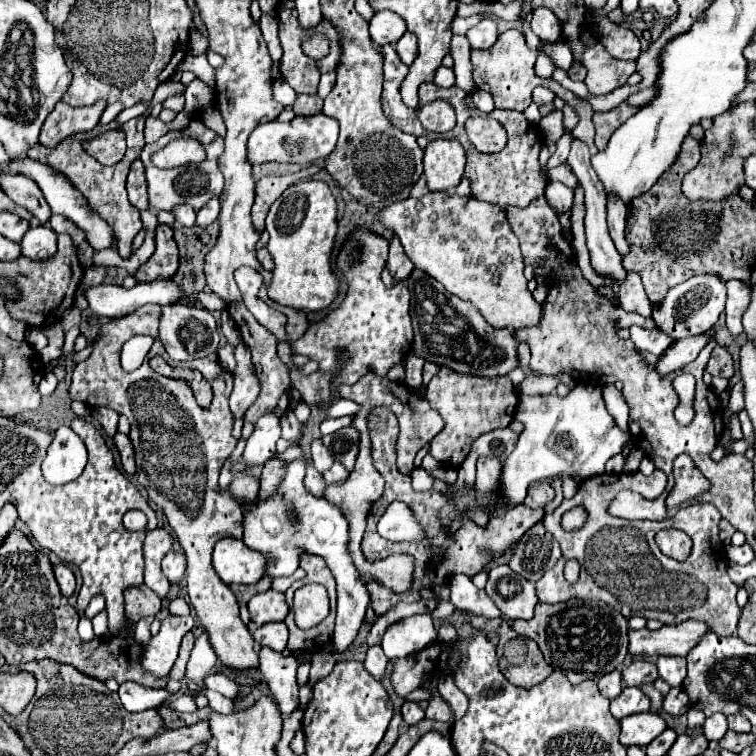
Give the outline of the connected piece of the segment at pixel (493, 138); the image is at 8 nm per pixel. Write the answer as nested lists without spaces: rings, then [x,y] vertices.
[[[467,120],[465,130],[467,130],[471,144],[479,152],[489,152],[489,154],[499,152],[507,142],[507,134],[503,126],[497,122],[485,122],[485,126],[469,126],[469,120]]]

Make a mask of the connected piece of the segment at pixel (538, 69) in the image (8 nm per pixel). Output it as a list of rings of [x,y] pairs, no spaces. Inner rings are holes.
[[[539,52],[539,58],[537,58],[537,64],[535,64],[535,74],[541,76],[541,78],[549,78],[553,74],[555,66],[551,62],[549,56],[545,56],[543,52]]]

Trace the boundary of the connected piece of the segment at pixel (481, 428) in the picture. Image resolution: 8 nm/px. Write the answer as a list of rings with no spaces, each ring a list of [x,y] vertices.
[[[441,366],[439,372],[427,384],[427,400],[431,406],[443,416],[445,428],[429,442],[429,454],[447,466],[461,466],[465,460],[471,442],[481,434],[497,428],[507,428],[515,416],[515,408],[519,402],[517,390],[507,376],[501,378],[475,378],[457,374],[447,366]]]

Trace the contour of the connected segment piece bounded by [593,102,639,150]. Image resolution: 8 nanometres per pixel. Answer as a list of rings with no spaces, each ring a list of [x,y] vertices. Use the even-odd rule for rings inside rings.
[[[627,102],[619,104],[617,108],[609,110],[609,112],[593,112],[593,124],[595,124],[595,144],[599,150],[605,150],[613,130],[617,130],[617,126],[621,126],[627,118],[631,118],[635,112],[639,110],[639,106],[631,106]]]

